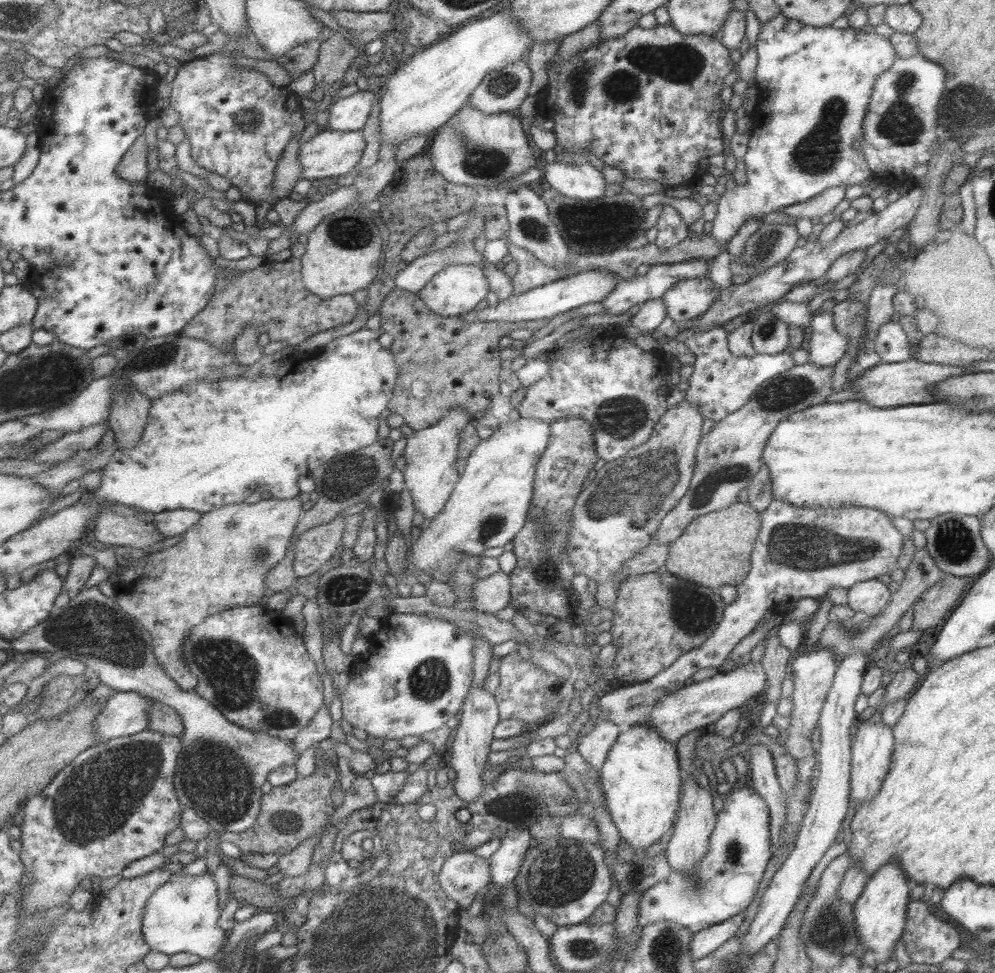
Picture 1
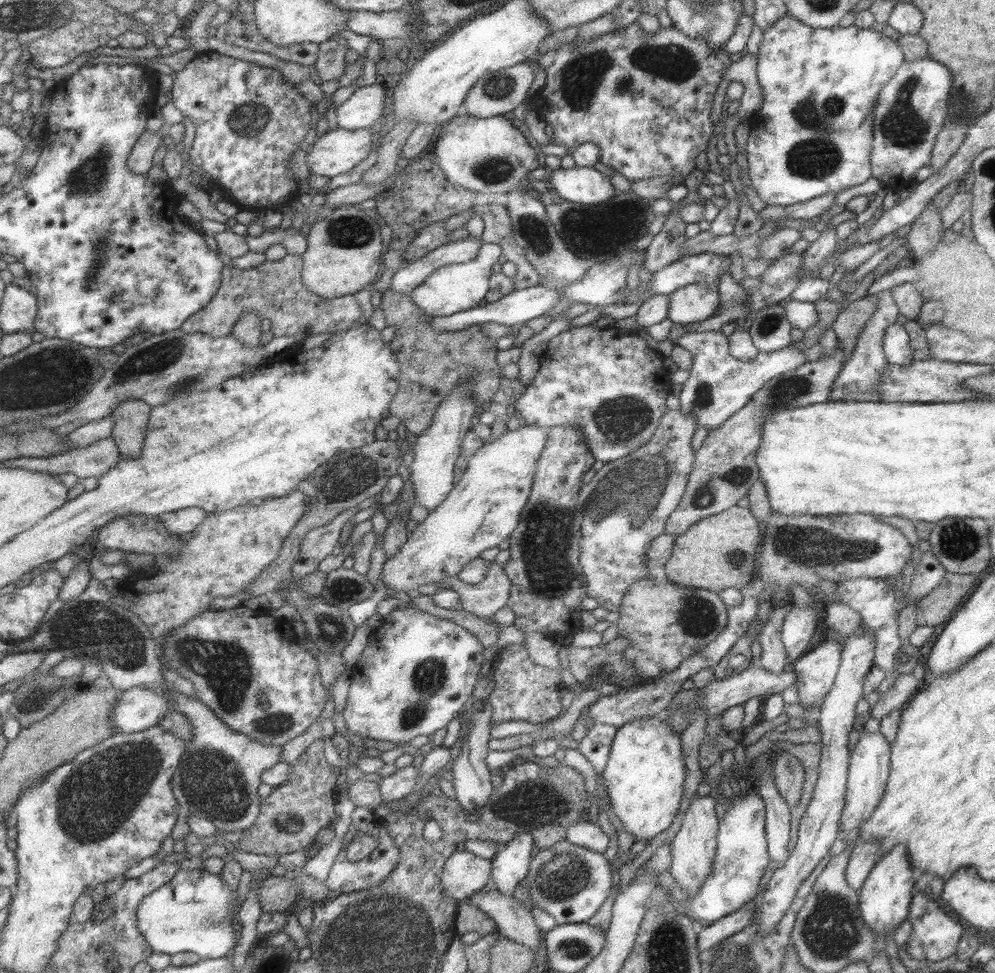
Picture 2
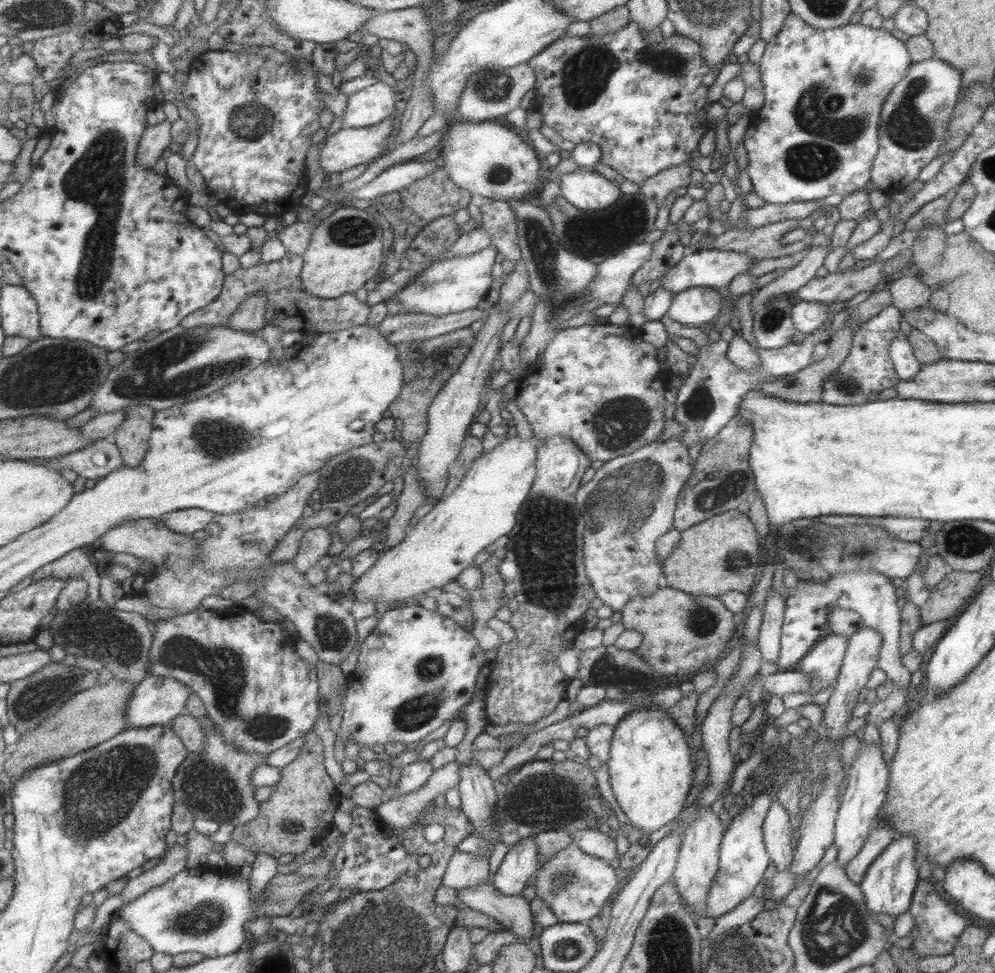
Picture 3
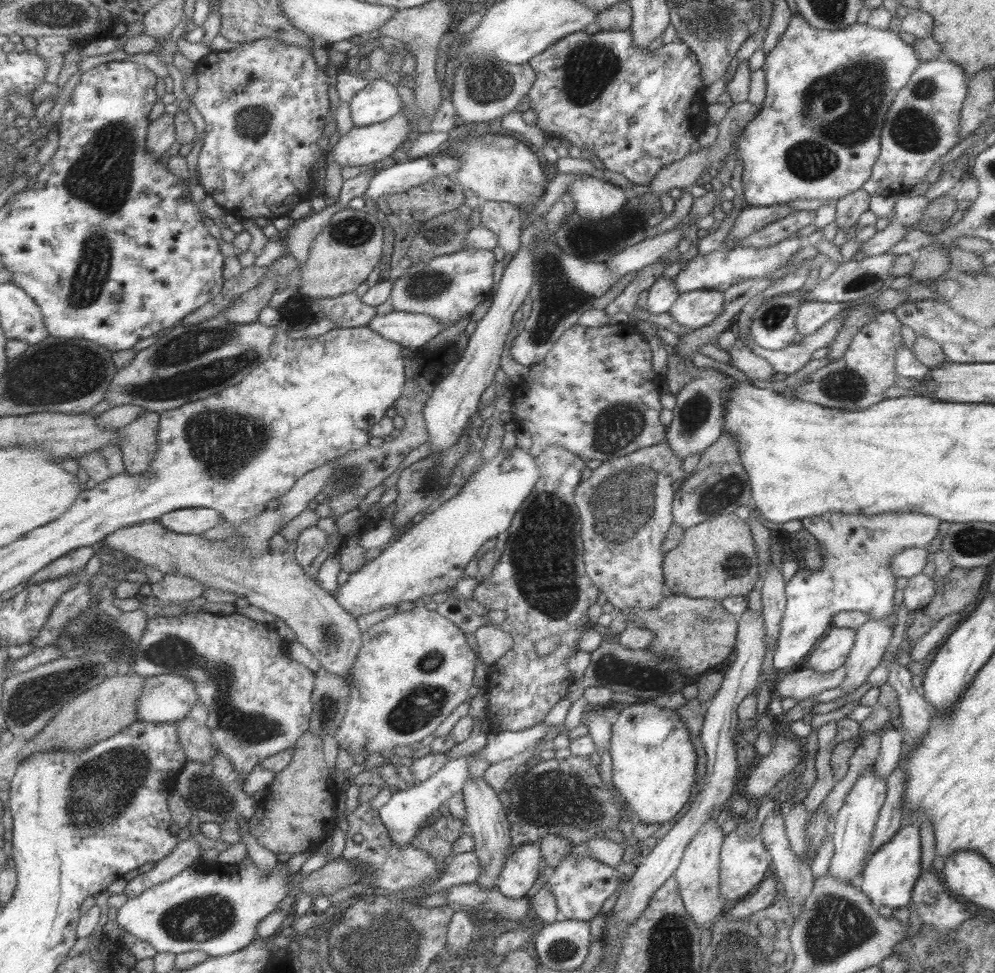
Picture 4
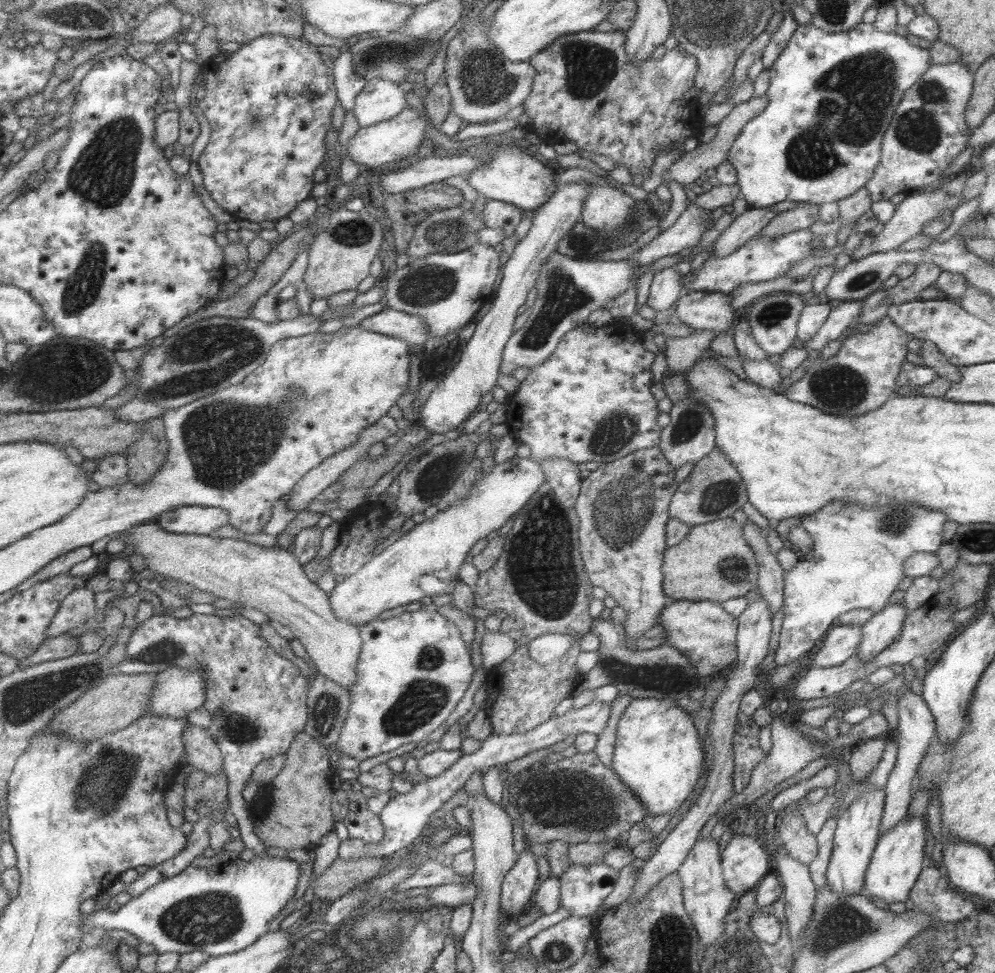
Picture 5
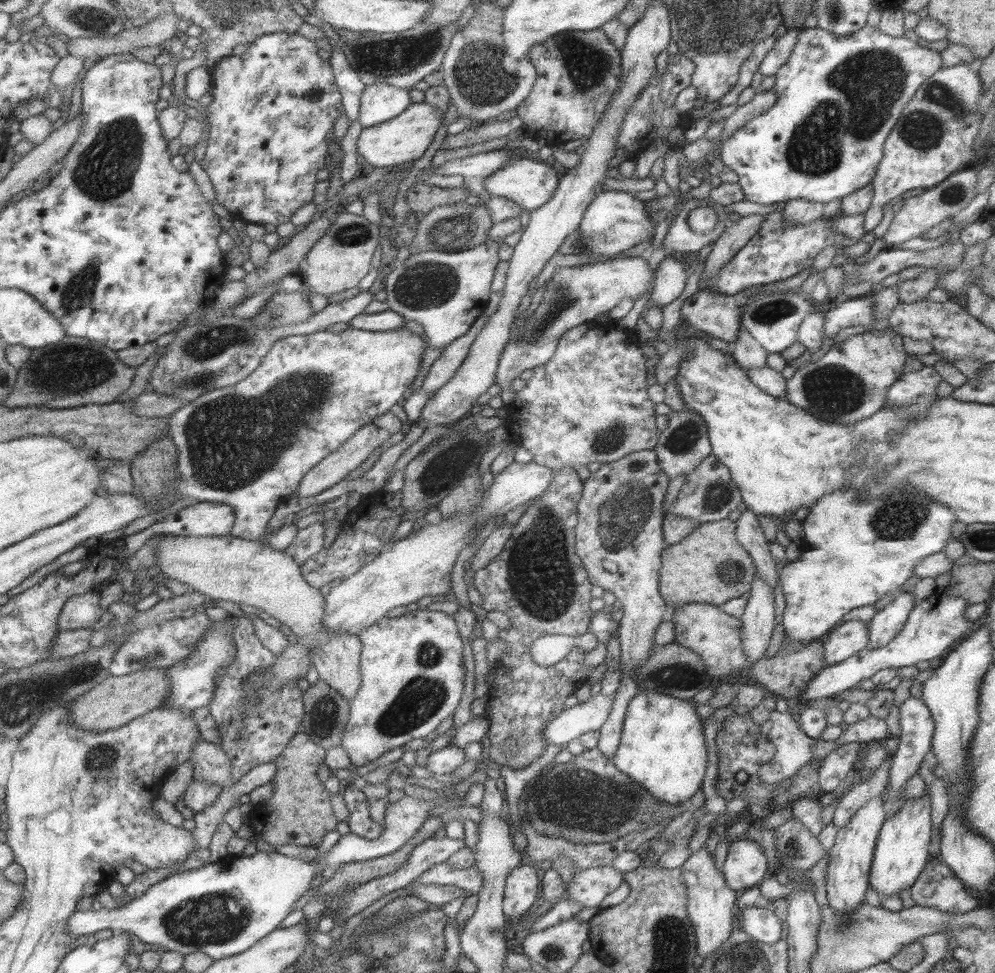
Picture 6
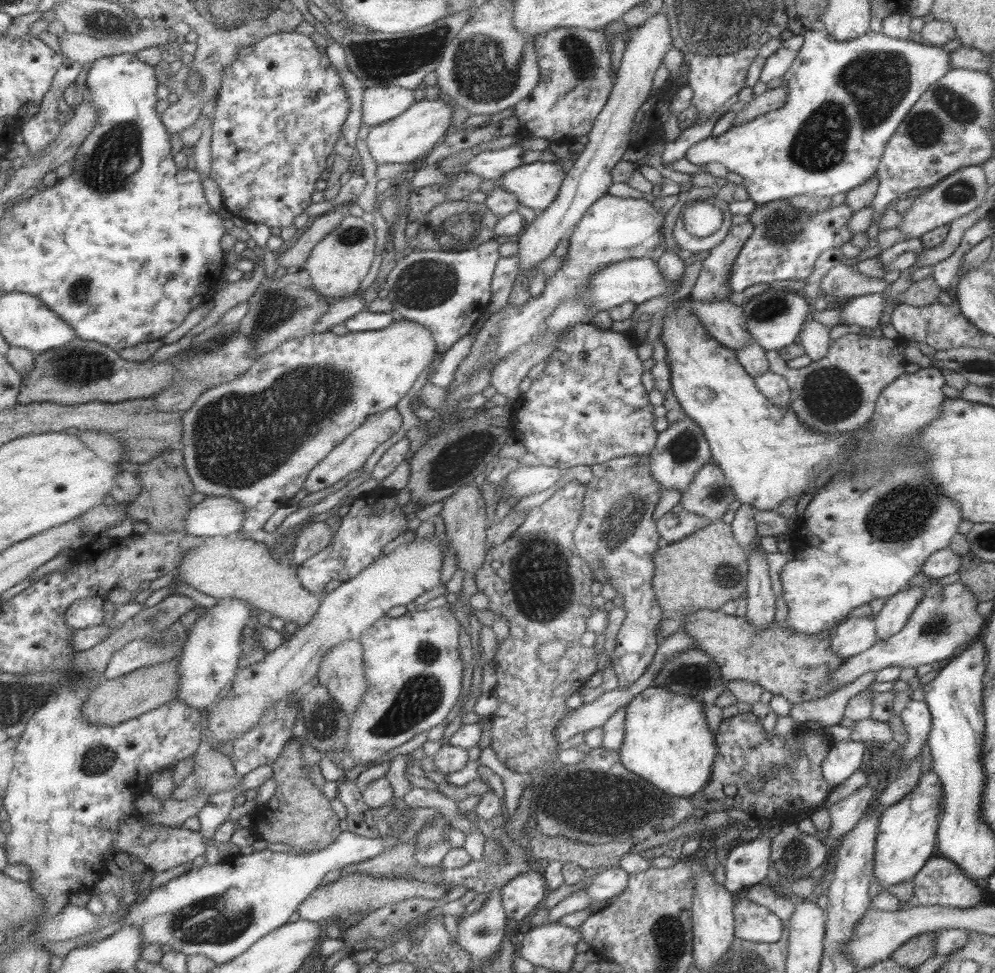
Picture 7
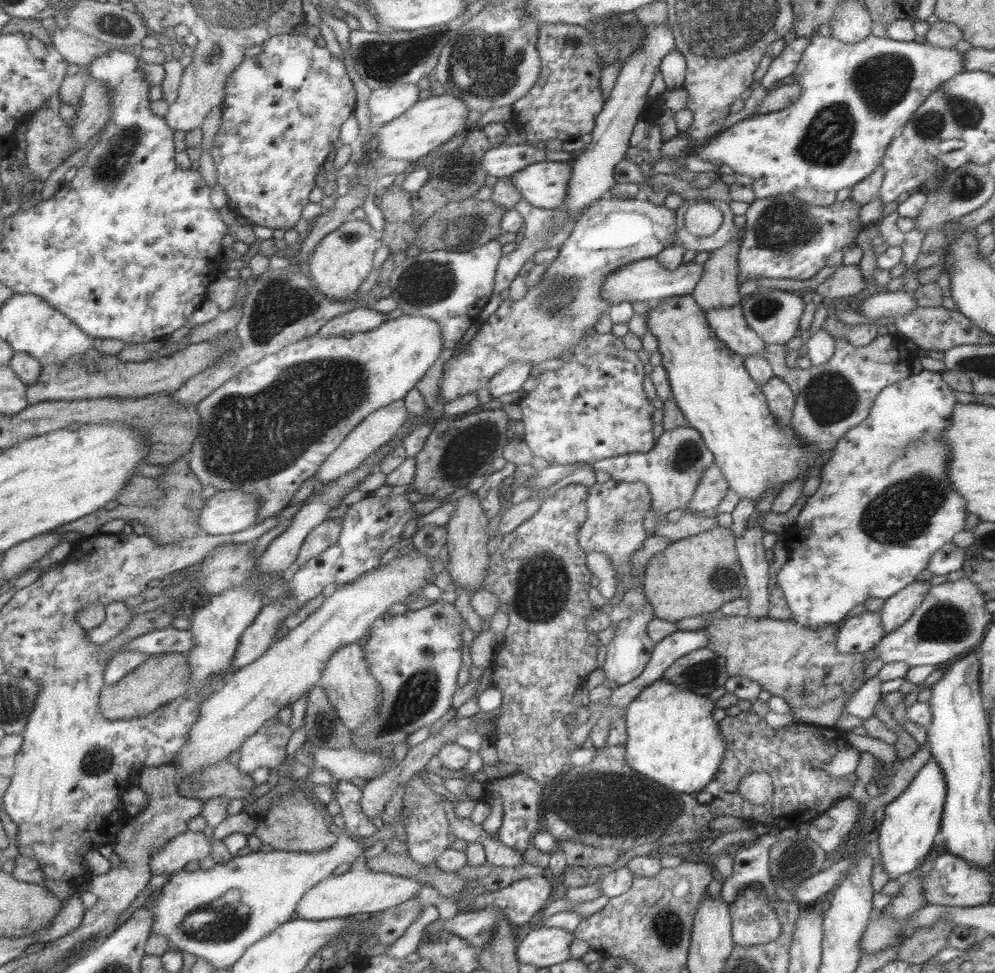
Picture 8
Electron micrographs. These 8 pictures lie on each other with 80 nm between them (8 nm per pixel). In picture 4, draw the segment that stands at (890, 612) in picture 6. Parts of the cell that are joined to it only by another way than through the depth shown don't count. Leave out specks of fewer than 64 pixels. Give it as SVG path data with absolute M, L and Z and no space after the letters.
M895 614L883 620L868 620L855 632L853 647L843 664L847 671L839 686L841 696L866 683L869 672L881 663L881 657L892 638L891 626L894 625Z

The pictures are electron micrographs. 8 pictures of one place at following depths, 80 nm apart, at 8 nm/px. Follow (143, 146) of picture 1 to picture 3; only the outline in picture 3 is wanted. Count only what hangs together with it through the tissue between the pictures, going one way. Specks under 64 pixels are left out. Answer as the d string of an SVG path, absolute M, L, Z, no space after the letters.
M168 119L155 126L148 126L137 150L137 164L152 169L173 142L172 123Z

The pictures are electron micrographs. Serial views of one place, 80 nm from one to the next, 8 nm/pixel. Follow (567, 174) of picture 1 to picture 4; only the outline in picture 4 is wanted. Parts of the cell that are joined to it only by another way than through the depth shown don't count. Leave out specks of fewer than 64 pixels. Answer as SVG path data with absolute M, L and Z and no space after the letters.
M589 175L575 178L567 186L567 194L575 204L576 213L589 220L603 220L619 212L628 196L625 190L618 186Z

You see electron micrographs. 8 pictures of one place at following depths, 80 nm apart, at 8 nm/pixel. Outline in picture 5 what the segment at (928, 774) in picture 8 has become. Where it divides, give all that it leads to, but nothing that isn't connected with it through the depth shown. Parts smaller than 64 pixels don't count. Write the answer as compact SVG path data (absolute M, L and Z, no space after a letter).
M906 814L891 829L881 833L877 837L865 877L863 877L863 890L867 891L871 897L880 898L887 904L904 902L917 881L922 867L927 863L927 856L923 850L925 830L928 830L925 817L910 817Z

